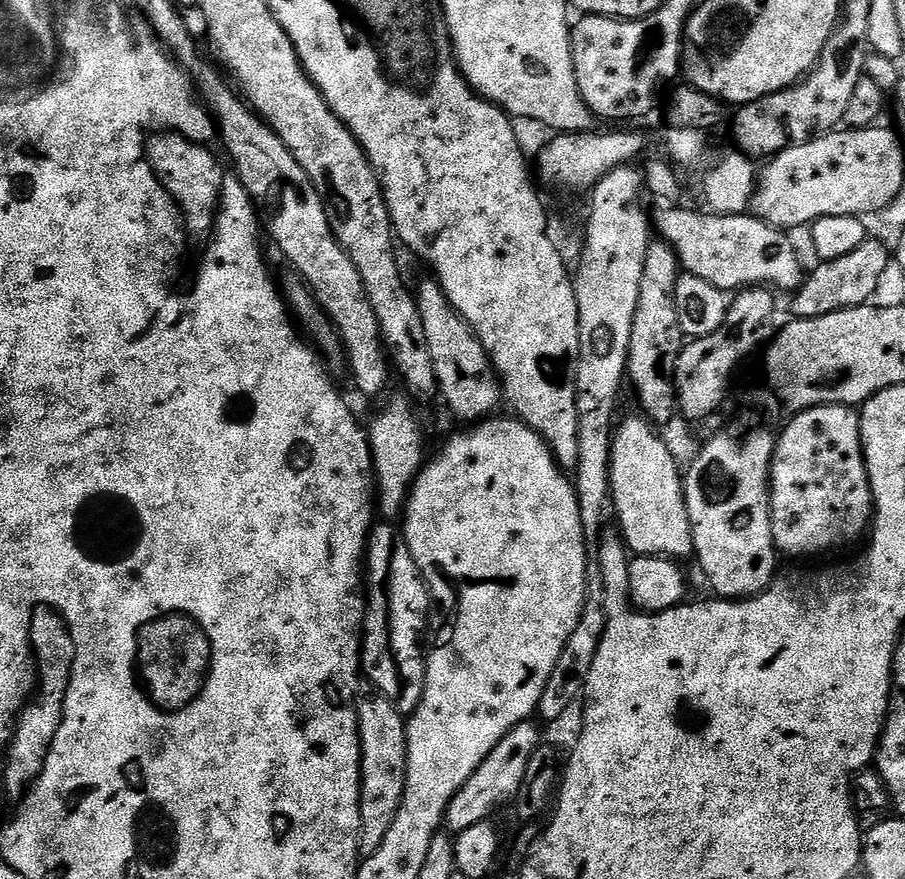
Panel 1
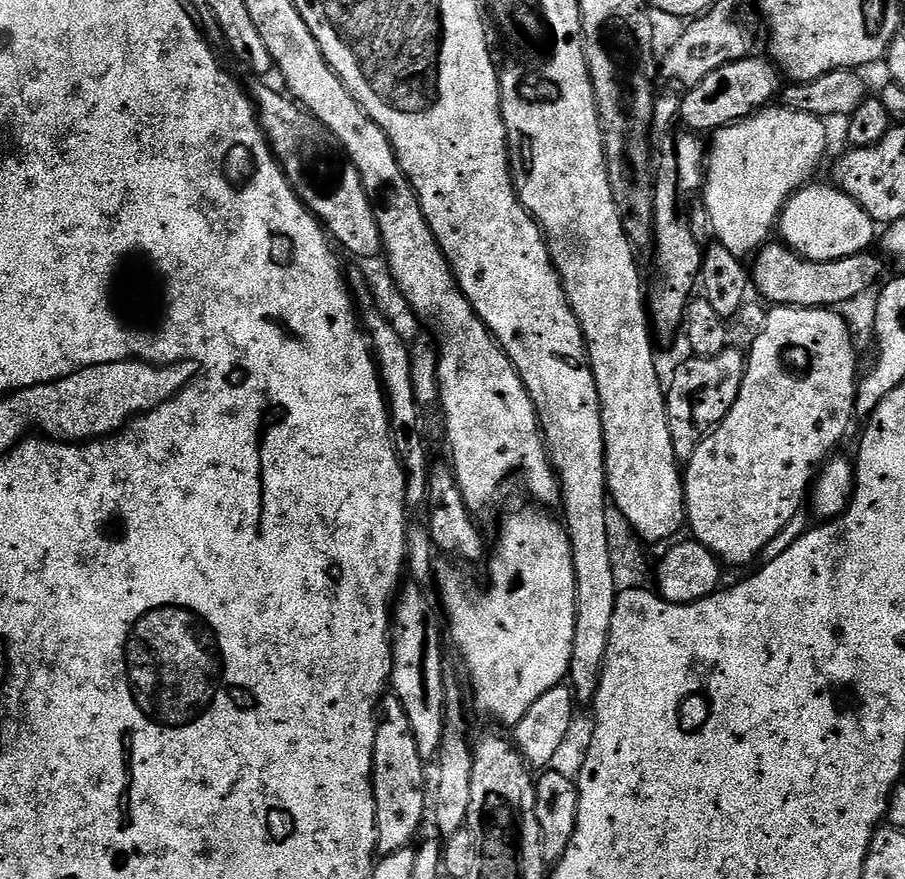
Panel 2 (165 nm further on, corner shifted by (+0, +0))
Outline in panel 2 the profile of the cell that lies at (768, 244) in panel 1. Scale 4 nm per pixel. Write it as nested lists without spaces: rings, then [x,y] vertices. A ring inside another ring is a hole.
[[[783,242],[765,244],[755,253],[755,260],[756,265],[752,264],[750,268],[751,283],[755,291],[757,288],[769,300],[769,305],[833,310],[839,303],[847,302],[850,298],[875,289],[881,283],[880,275],[884,272],[885,264],[885,261],[872,250],[830,262],[806,260]]]

